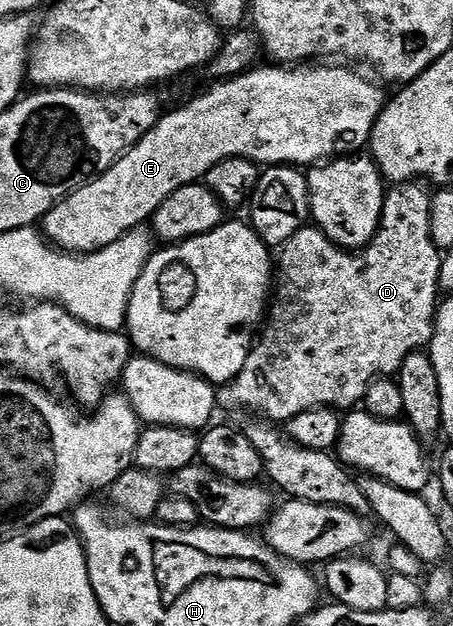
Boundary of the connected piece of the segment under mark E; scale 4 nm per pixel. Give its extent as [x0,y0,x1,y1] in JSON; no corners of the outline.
[42,64,385,254]

